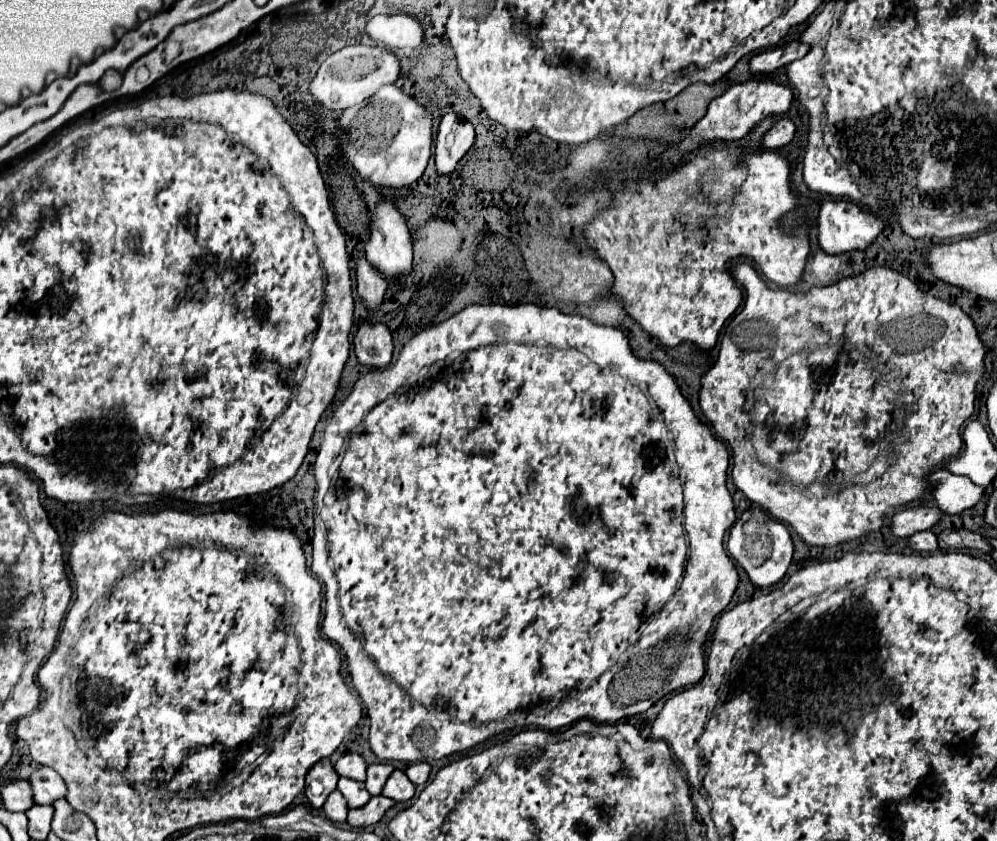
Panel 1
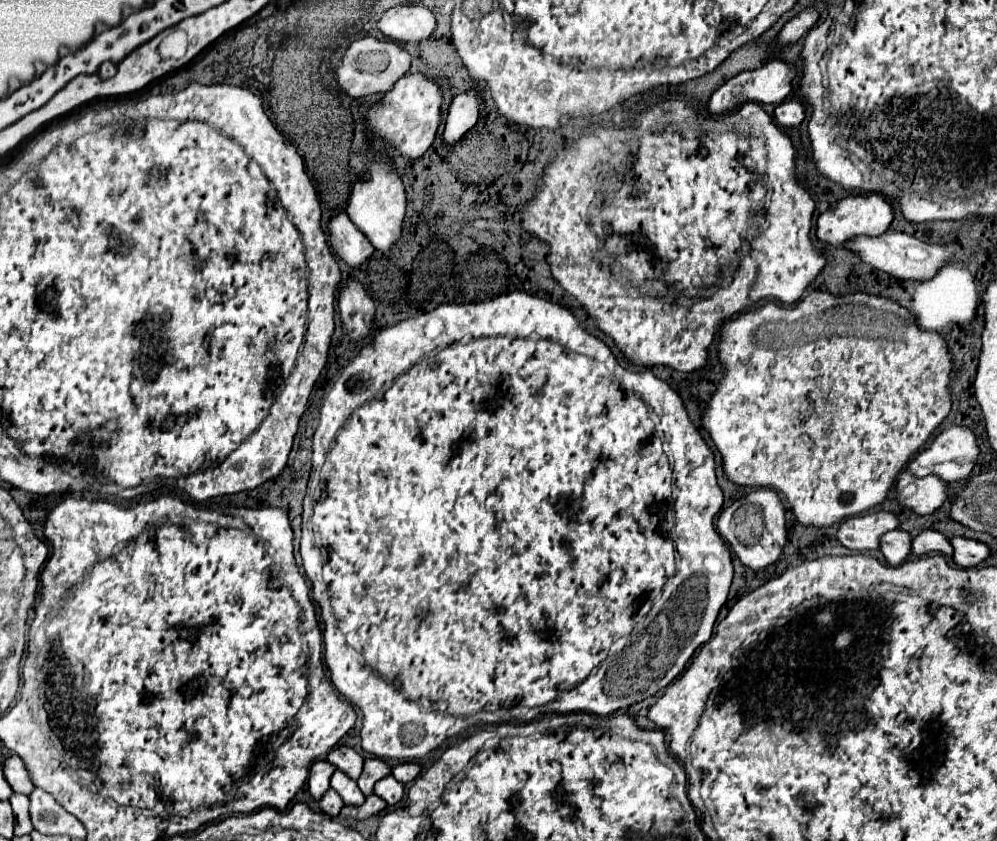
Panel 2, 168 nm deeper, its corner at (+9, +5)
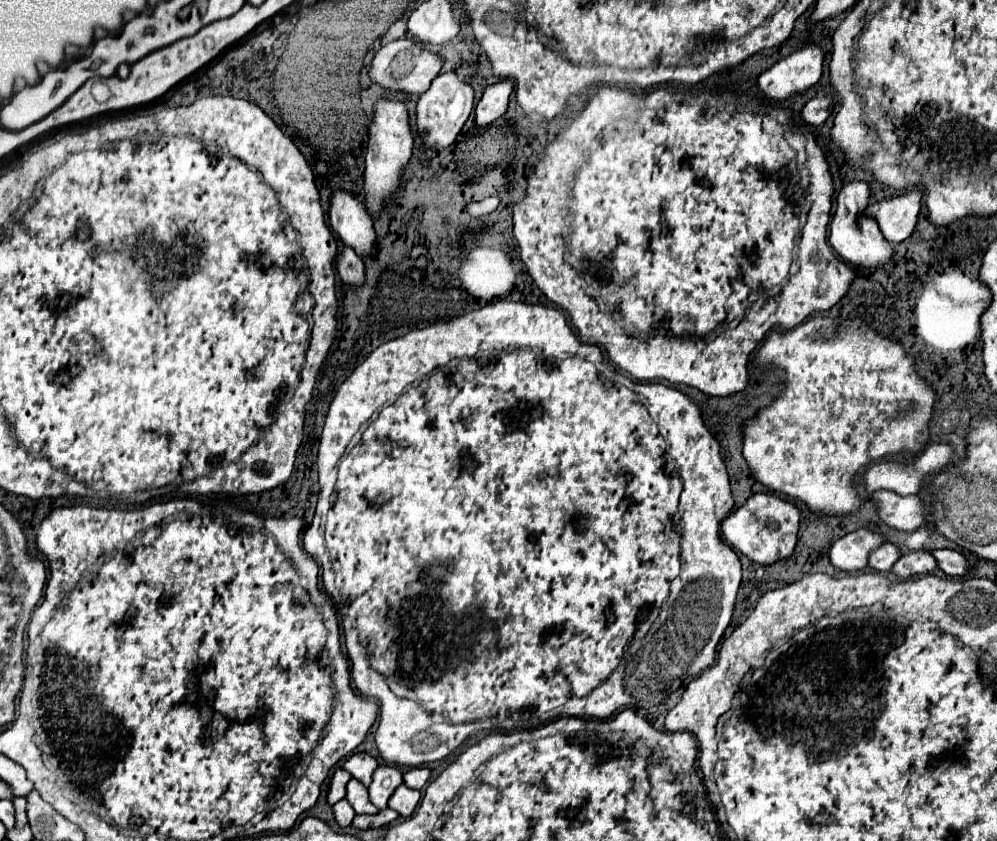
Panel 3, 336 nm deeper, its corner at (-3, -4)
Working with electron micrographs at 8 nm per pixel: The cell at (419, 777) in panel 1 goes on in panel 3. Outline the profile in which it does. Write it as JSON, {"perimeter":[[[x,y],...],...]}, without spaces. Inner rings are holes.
{"perimeter":[[[415,767],[415,769],[409,769],[409,771],[405,771],[405,775],[403,775],[405,785],[411,787],[411,789],[423,789],[423,787],[427,785],[429,777],[431,777],[431,773],[429,773],[427,767]]]}

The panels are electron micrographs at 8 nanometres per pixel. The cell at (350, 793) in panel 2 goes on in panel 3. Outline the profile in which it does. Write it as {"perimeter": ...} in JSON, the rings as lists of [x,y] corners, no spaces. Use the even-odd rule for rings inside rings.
{"perimeter":[[[351,779],[347,783],[347,797],[345,797],[351,807],[357,811],[357,813],[377,813],[379,809],[369,801],[369,793],[367,793],[367,787],[363,787],[363,783],[359,783],[357,779]]]}

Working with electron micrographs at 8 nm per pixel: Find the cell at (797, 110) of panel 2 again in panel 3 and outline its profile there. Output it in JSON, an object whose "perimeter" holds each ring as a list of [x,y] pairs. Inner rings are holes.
{"perimeter":[[[815,97],[809,103],[805,103],[805,107],[801,109],[801,119],[811,127],[819,127],[831,115],[831,107],[833,107],[831,97],[823,97],[823,99]]]}

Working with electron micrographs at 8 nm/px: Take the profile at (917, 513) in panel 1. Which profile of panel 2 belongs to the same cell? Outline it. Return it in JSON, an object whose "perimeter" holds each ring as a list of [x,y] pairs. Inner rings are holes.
{"perimeter":[[[871,512],[865,516],[853,516],[841,522],[835,540],[849,548],[849,550],[877,550],[879,548],[879,536],[883,536],[889,530],[895,530],[899,526],[899,520],[891,512]]]}

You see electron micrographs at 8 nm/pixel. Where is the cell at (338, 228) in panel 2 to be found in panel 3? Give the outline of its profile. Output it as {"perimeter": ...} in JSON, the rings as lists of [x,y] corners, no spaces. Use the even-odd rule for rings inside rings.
{"perimeter":[[[335,191],[331,197],[329,223],[345,247],[351,247],[361,259],[371,255],[377,233],[371,217],[357,197],[345,191]]]}

